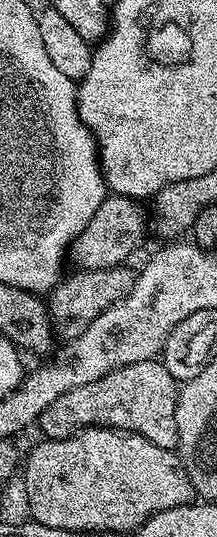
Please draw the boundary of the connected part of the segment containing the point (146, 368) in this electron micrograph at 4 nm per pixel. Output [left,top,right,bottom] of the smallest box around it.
[39,359,178,450]

